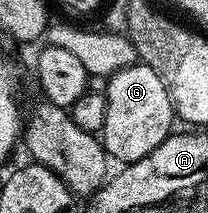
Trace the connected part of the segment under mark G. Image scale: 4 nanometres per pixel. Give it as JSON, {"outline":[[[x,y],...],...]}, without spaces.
{"outline":[[[135,64],[111,74],[105,79],[104,86],[106,115],[100,141],[106,147],[107,155],[111,159],[119,158],[122,164],[148,156],[156,144],[171,134],[170,125],[176,117],[166,82],[152,67]]]}

